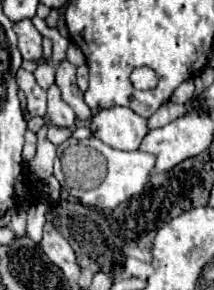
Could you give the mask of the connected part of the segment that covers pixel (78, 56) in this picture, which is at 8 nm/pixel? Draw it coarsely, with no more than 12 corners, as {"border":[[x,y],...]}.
{"border":[[70,43],[66,59],[76,67],[84,65],[86,58],[74,43]]}

